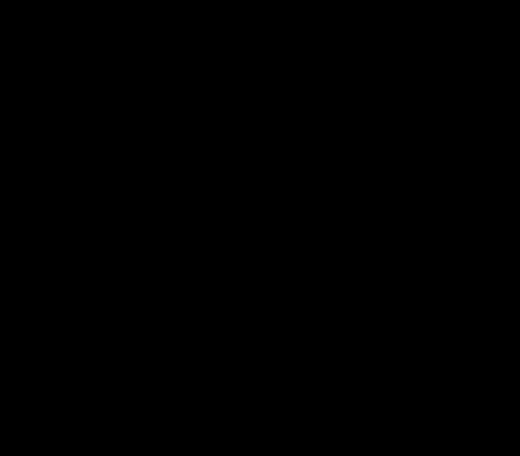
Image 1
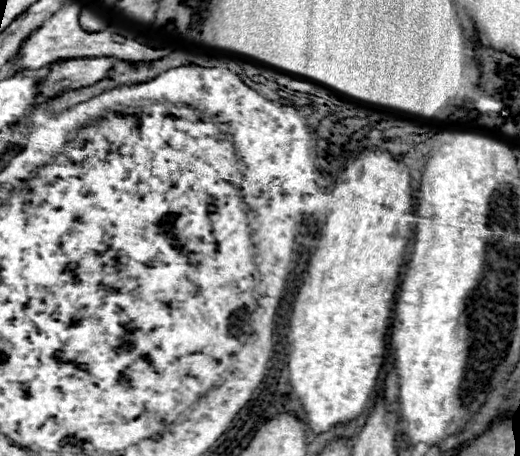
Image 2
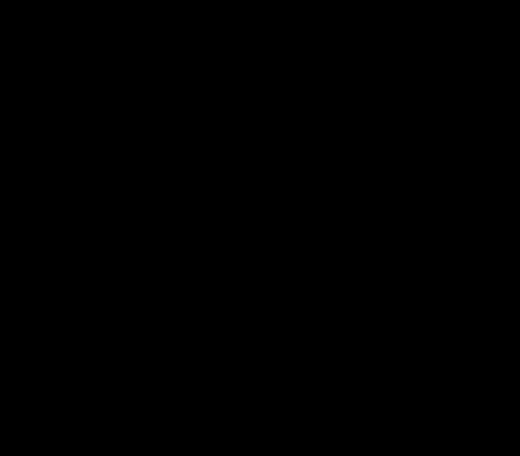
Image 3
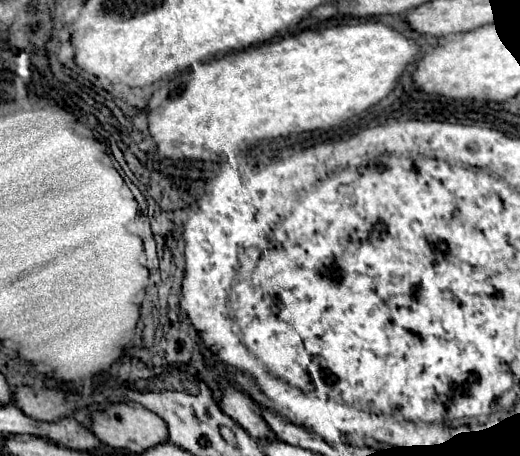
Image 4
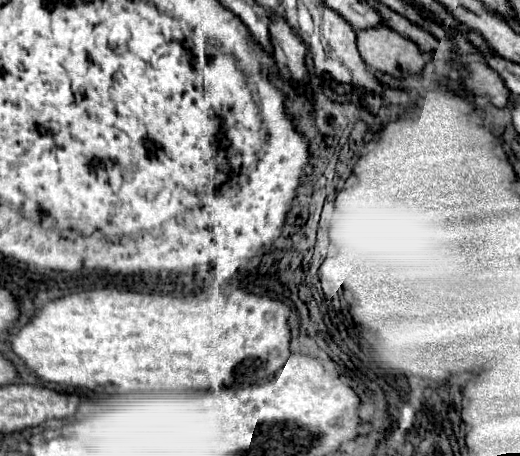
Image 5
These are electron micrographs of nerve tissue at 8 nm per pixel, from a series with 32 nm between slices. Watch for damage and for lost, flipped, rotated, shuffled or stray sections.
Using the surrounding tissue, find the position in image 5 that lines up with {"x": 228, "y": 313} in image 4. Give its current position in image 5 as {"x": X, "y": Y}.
{"x": 270, "y": 139}

